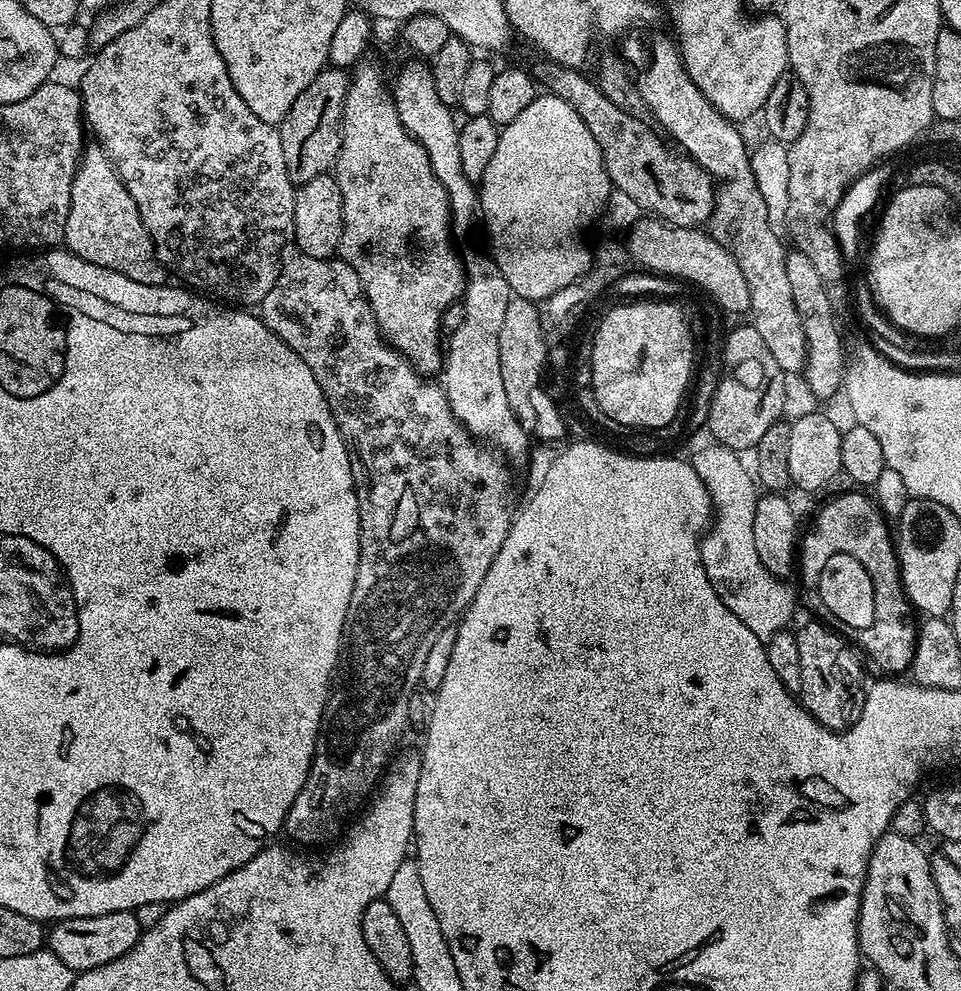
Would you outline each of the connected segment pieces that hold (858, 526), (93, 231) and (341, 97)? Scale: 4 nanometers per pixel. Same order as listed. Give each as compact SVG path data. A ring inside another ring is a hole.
M853 490L833 495L829 504L816 516L812 529L803 533L798 544L798 576L816 576L822 572L820 564L826 566L826 558L834 554L850 554L866 566L870 582L874 582L874 610L876 617L869 628L859 633L860 644L868 651L868 656L881 668L884 674L904 674L912 667L916 653L918 620L908 596L904 593L904 583L900 573L900 559L896 557L893 533L884 523L885 517L871 499L863 496L863 491Z
M96 142L85 147L76 177L72 183L70 214L64 227L63 247L94 266L102 266L134 278L146 286L165 283L166 269L158 258L154 242L130 198L130 190L122 182L110 158Z
M326 66L314 82L294 98L294 106L290 106L286 118L279 124L282 155L286 157L286 170L293 184L299 186L310 182L310 178L325 175L335 165L340 153L340 119L344 113L348 82L345 69Z

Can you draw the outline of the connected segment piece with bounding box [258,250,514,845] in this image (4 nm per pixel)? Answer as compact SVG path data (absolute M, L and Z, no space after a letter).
M292 250L287 253L281 259L280 262L280 273L278 278L274 282L274 286L270 286L270 294L266 294L266 298L262 298L262 302L258 305L258 315L260 320L271 330L271 332L281 340L286 346L290 346L290 350L294 350L302 358L302 362L306 362L306 366L310 366L310 370L314 374L314 378L318 382L318 386L322 390L322 394L326 398L326 402L330 406L332 411L332 417L334 422L338 426L338 430L342 434L345 446L348 447L348 455L352 458L352 479L356 486L356 497L358 498L358 506L360 507L360 557L358 558L358 574L356 575L356 581L354 582L354 594L350 598L350 606L348 607L348 617L344 623L344 643L343 647L346 649L346 664L348 660L348 677L340 684L340 693L335 693L334 696L334 708L336 704L336 713L329 715L326 720L326 727L323 729L322 738L316 742L316 756L312 760L312 765L308 771L308 777L306 782L302 786L302 790L298 794L298 798L294 800L288 816L284 820L283 831L289 832L294 839L300 844L328 844L331 845L333 841L337 839L345 831L346 825L361 811L360 803L364 799L367 801L369 797L373 795L374 789L381 783L382 777L385 775L386 769L393 759L394 753L397 751L396 743L404 736L404 727L408 724L408 703L412 700L412 691L415 690L416 684L421 683L424 675L424 667L426 666L426 654L430 650L430 646L434 646L434 642L438 642L438 634L442 634L442 630L453 627L463 617L464 611L468 608L468 605L472 603L474 594L478 594L478 586L482 586L482 578L486 578L486 570L490 570L490 566L494 562L494 558L498 554L498 550L502 550L502 542L506 542L506 534L512 528L512 522L514 519L514 507L512 508L512 484L508 481L508 472L504 469L505 461L503 459L496 460L497 453L489 450L487 447L481 446L476 437L470 435L468 431L460 425L458 418L454 418L454 414L450 410L450 402L448 401L448 393L439 383L427 384L425 377L421 373L417 372L412 367L410 361L405 356L400 355L395 348L391 347L387 340L380 335L380 328L376 324L376 319L372 313L372 307L368 304L368 300L364 297L364 287L360 281L360 275L352 269L352 265L346 263L346 261L333 258L330 260L323 260L322 258L310 258L310 254L299 250Z

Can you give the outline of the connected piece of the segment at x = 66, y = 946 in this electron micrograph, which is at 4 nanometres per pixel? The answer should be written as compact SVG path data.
M135 911L111 912L101 916L87 916L86 918L70 918L69 920L57 920L47 929L46 948L47 951L53 952L64 965L74 974L94 970L98 966L106 966L106 962L114 962L122 958L140 940L142 929Z

